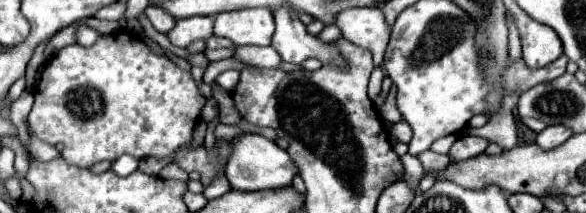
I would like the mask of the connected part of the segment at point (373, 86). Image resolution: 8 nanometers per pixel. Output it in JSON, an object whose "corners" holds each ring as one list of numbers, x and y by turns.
{"corners":[[375,67,371,73,368,83,368,96,371,100,381,91,382,82,384,80,384,73,379,67]]}

